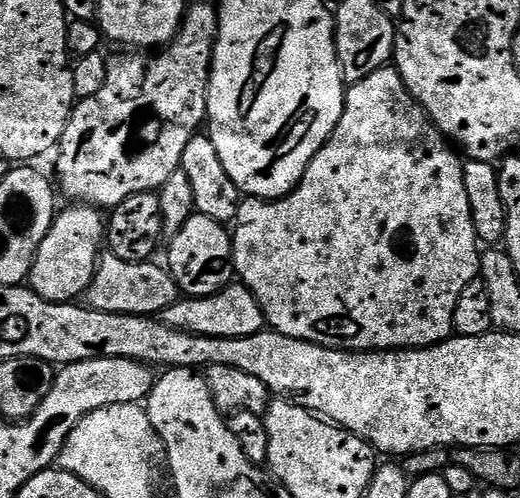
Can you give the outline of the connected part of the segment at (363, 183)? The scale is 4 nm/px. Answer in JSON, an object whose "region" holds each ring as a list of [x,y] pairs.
{"region":[[[392,65],[370,73],[370,77],[347,88],[342,117],[324,148],[310,161],[306,173],[300,178],[300,184],[290,194],[275,201],[245,198],[236,214],[231,237],[235,274],[239,282],[254,293],[258,305],[264,311],[265,324],[286,337],[335,351],[398,351],[443,343],[453,334],[454,305],[458,305],[462,289],[466,289],[466,285],[470,285],[470,281],[474,281],[480,273],[482,251],[478,246],[470,213],[470,201],[466,197],[464,163],[453,144],[436,128],[423,107],[409,93],[400,72]]]}

